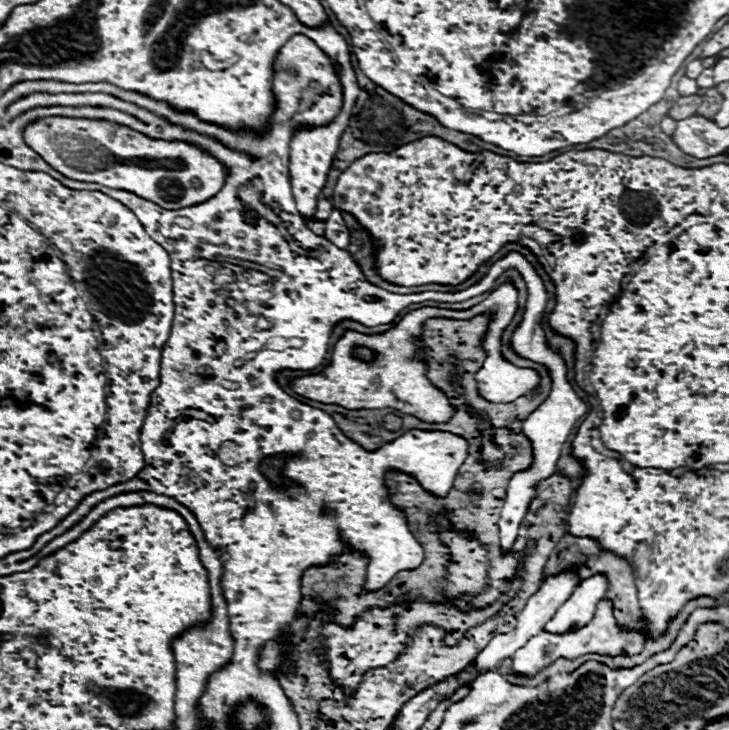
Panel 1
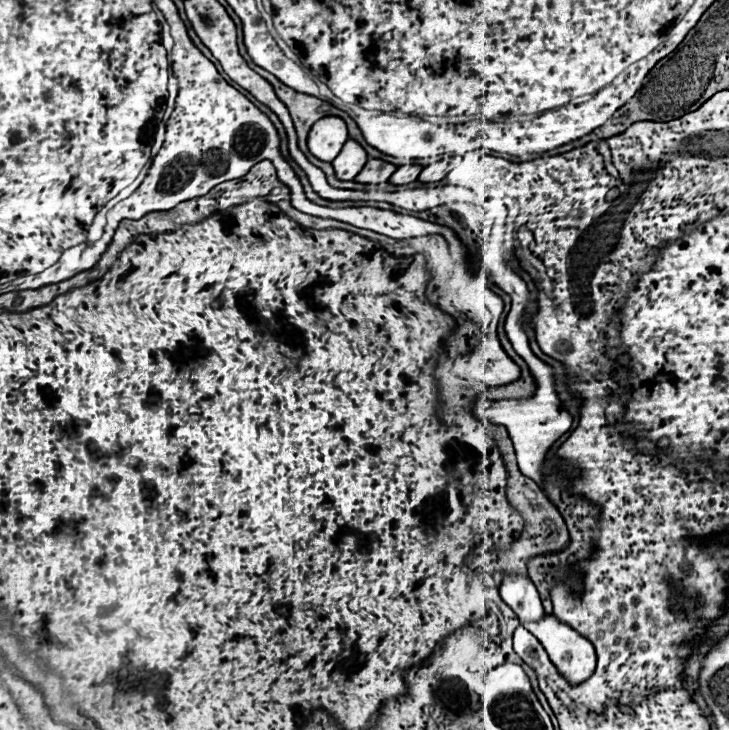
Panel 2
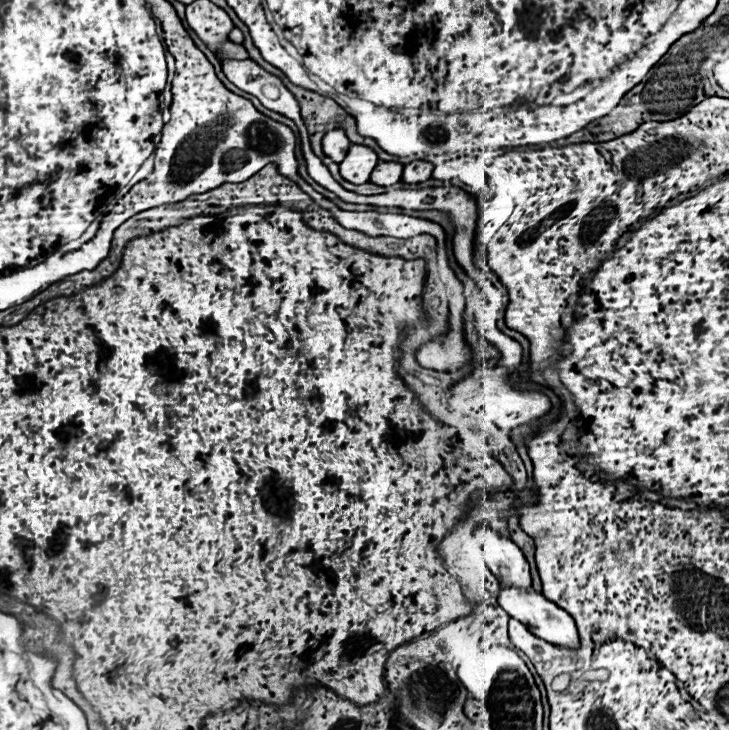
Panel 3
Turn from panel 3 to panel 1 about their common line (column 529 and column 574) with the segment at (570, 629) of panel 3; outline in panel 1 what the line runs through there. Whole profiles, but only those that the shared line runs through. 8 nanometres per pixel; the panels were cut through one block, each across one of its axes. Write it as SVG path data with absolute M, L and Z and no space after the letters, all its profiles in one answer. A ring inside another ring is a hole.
M604 574L590 576L574 588L572 596L558 608L554 618L546 624L548 632L562 634L568 628L582 628L594 616L596 604L606 596L608 580Z

